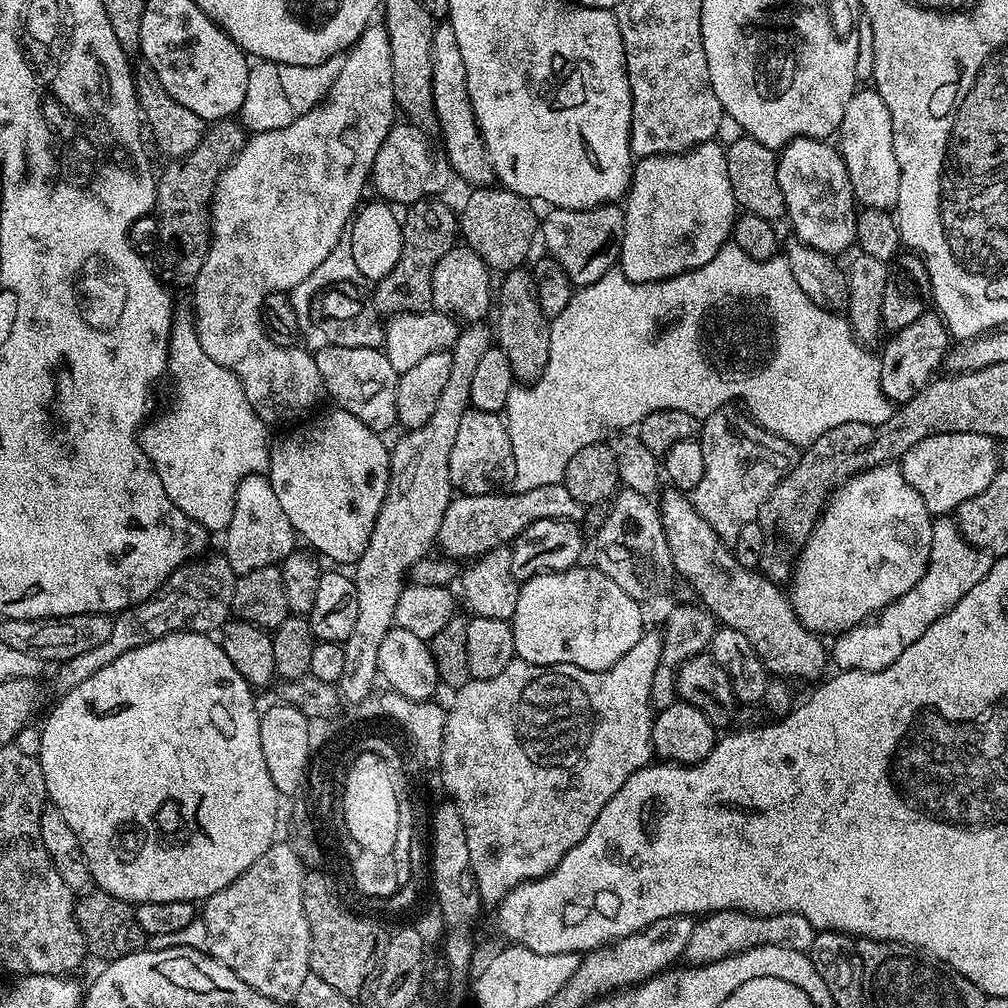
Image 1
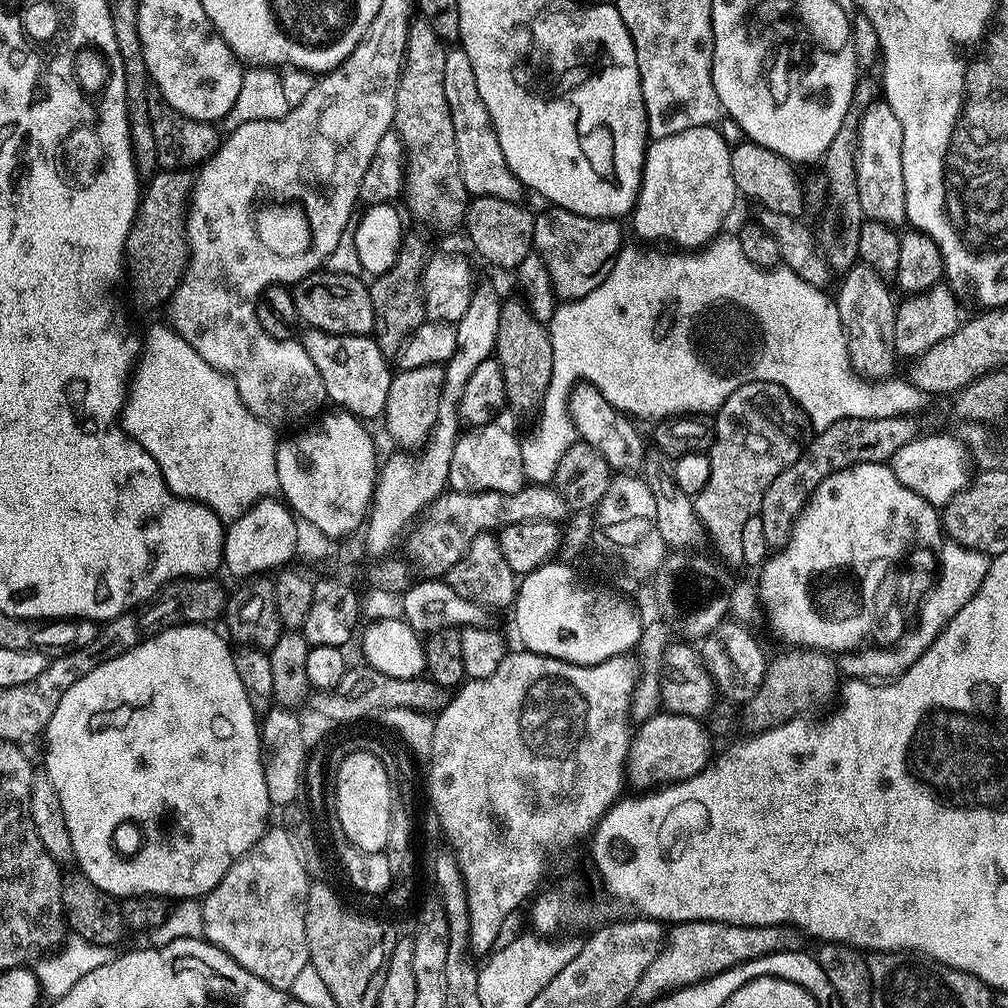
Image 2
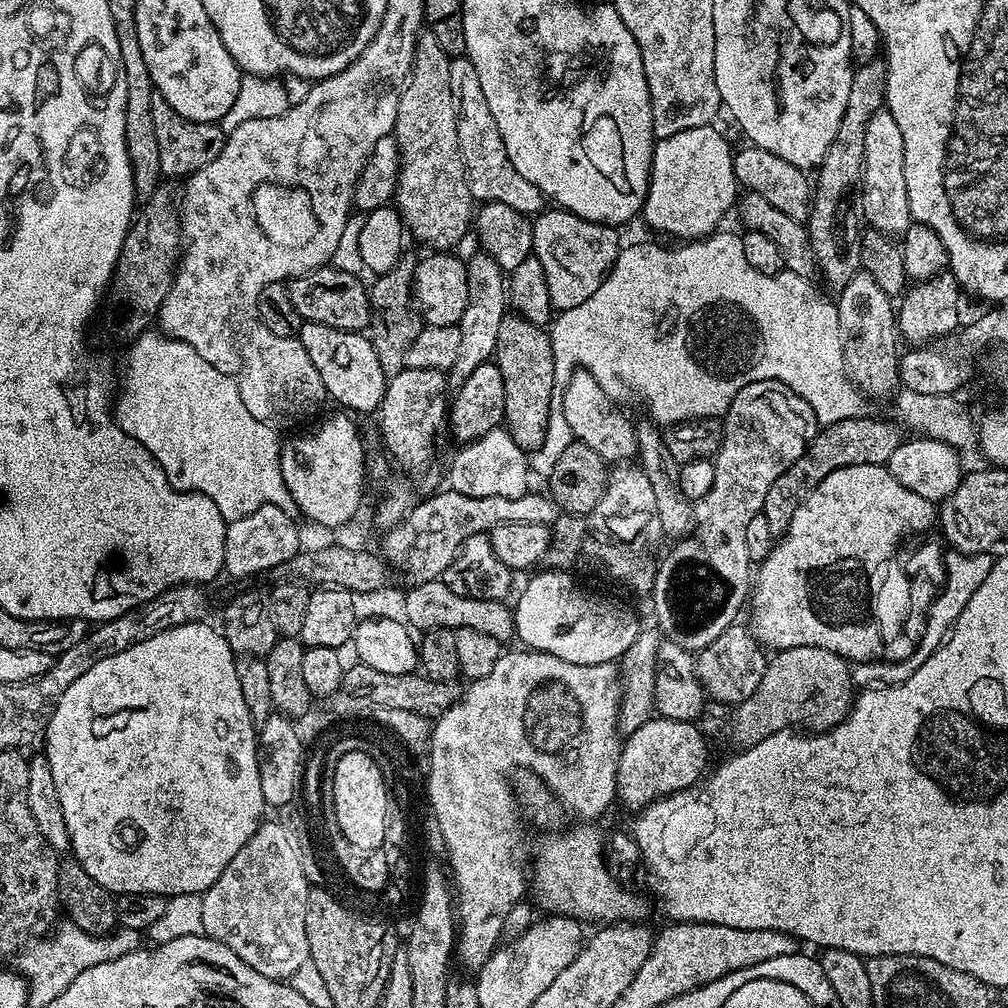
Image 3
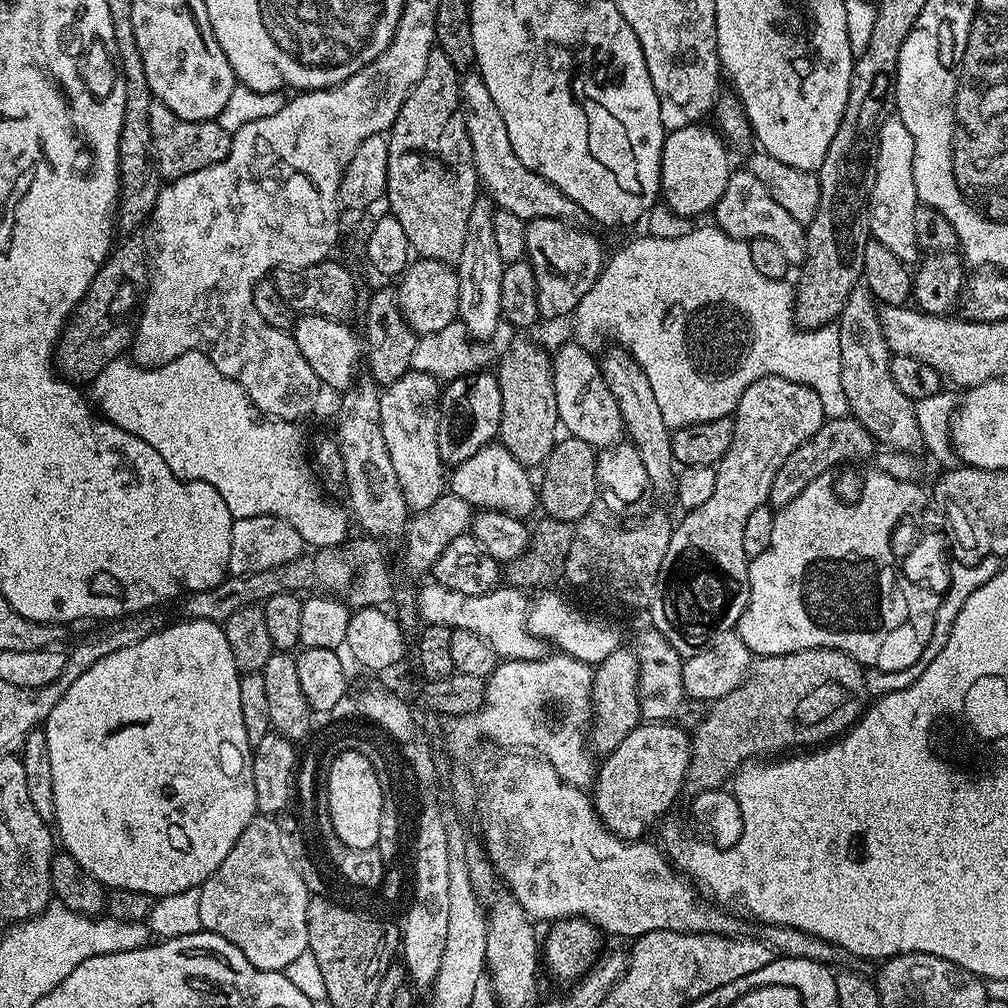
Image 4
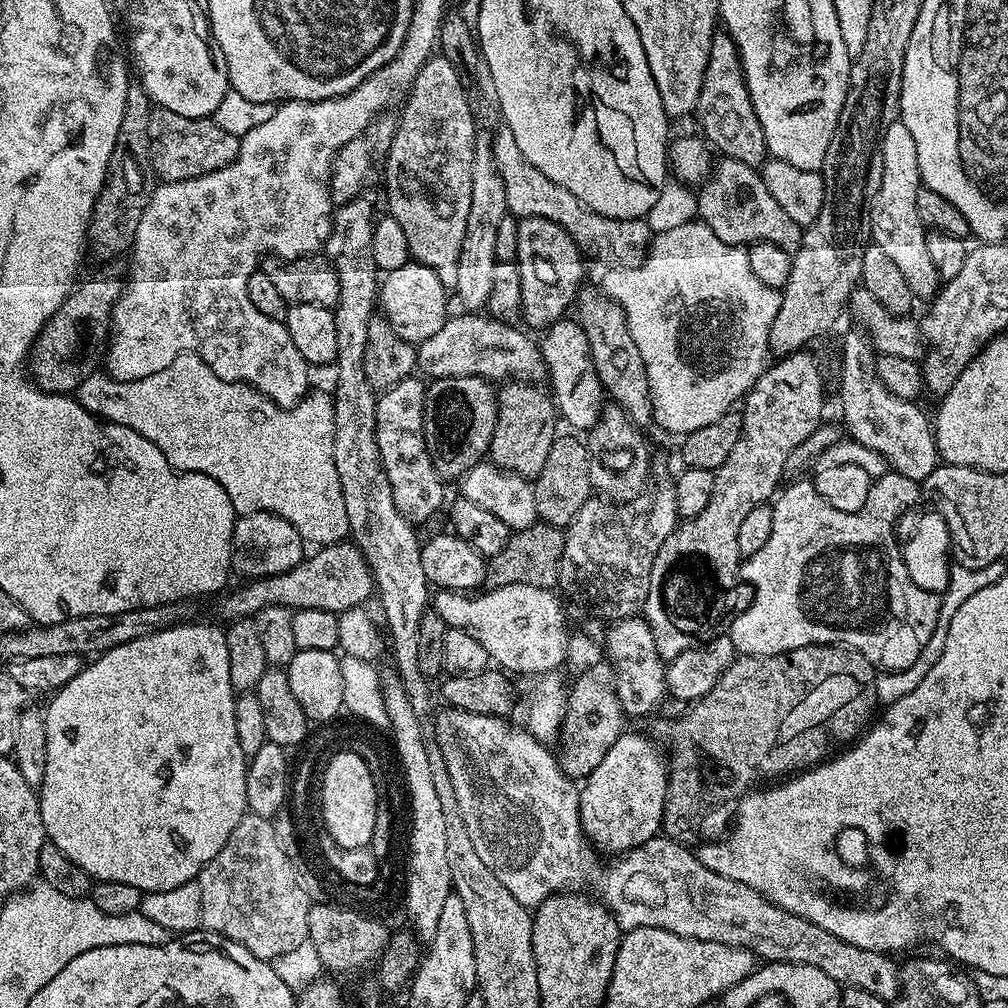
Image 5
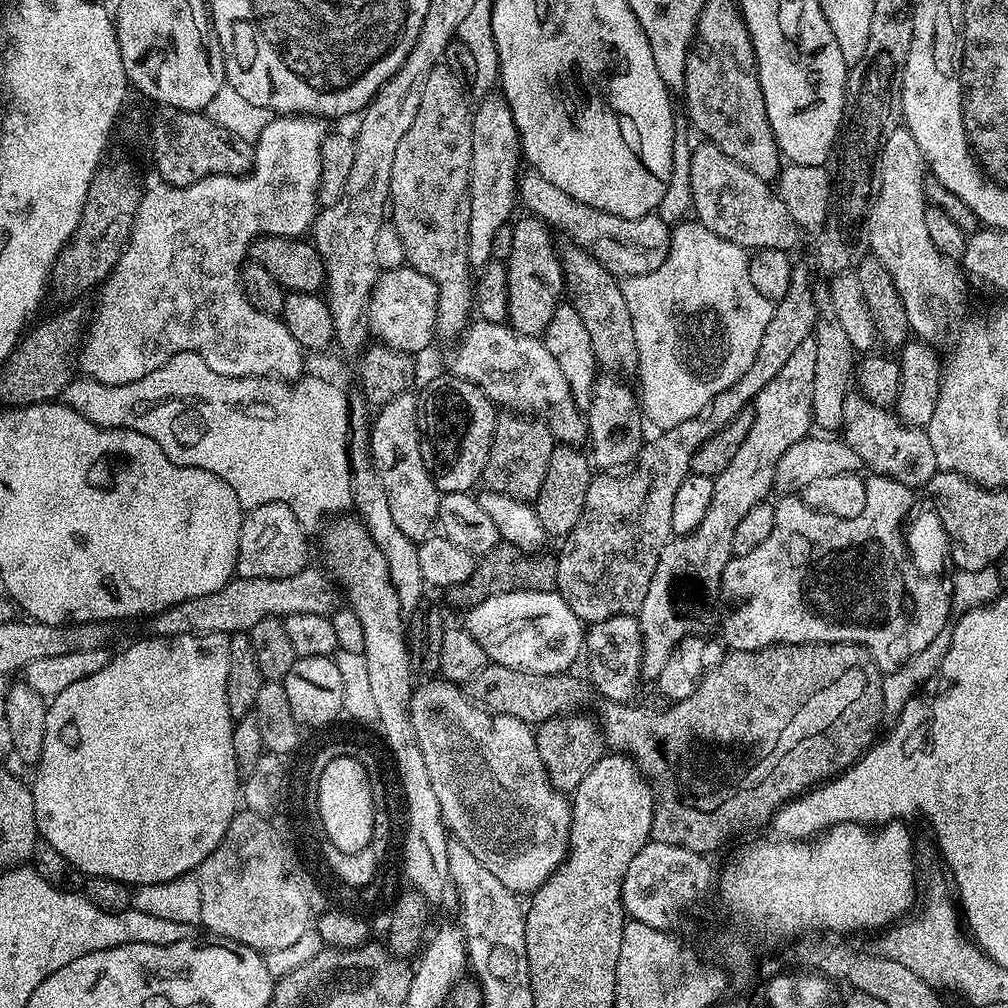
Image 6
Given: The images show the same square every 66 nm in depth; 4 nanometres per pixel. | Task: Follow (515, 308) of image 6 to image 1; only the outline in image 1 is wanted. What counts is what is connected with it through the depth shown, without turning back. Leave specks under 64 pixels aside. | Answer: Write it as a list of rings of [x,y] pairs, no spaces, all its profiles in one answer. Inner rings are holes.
[[[619,203],[600,204],[596,208],[590,208],[583,212],[570,210],[569,208],[552,208],[549,216],[542,220],[542,244],[546,247],[547,255],[558,262],[568,281],[574,286],[583,286],[598,282],[602,274],[613,271],[617,267],[620,258],[620,243],[624,233],[624,209]]]

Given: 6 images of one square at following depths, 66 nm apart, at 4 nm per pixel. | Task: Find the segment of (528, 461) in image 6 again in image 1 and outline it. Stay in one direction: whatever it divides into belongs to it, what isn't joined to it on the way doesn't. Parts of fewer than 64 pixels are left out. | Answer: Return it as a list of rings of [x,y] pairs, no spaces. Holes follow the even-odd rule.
[[[521,266],[512,272],[503,273],[498,284],[498,299],[495,301],[496,324],[494,336],[498,347],[510,358],[513,377],[520,382],[534,382],[546,370],[550,358],[549,317],[542,314],[538,302],[538,290],[532,280],[532,273]]]

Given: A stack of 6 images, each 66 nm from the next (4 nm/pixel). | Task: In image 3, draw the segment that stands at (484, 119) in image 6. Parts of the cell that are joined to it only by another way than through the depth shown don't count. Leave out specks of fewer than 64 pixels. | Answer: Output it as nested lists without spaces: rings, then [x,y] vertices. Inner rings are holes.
[[[482,250],[477,256],[467,257],[468,265],[468,301],[458,325],[460,330],[460,349],[454,358],[454,366],[447,369],[449,389],[455,390],[478,370],[478,366],[489,363],[496,355],[498,343],[498,326],[506,314],[506,273],[500,269],[498,262]]]

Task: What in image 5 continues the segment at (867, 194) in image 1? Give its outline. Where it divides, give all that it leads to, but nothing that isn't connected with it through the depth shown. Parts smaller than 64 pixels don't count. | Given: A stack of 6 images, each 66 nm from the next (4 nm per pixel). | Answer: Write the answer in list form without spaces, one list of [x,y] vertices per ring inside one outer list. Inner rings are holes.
[[[892,122],[884,129],[880,153],[882,154],[882,186],[878,186],[878,194],[874,194],[872,203],[871,243],[882,246],[882,251],[898,265],[898,270],[902,270],[913,297],[935,297],[938,291],[936,267],[934,262],[930,262],[930,250],[926,250],[928,232],[916,205],[916,189],[921,187],[918,146],[914,146],[914,138],[904,124]]]

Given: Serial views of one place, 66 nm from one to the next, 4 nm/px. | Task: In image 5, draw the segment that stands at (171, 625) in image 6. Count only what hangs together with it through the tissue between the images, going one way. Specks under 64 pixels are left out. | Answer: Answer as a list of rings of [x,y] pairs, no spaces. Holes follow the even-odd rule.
[[[341,542],[321,547],[310,558],[300,561],[297,568],[286,570],[282,574],[252,578],[241,588],[236,588],[220,604],[220,612],[225,621],[247,620],[255,617],[266,606],[283,608],[313,608],[330,610],[337,614],[367,605],[374,596],[374,577],[368,567],[368,559],[355,542]]]

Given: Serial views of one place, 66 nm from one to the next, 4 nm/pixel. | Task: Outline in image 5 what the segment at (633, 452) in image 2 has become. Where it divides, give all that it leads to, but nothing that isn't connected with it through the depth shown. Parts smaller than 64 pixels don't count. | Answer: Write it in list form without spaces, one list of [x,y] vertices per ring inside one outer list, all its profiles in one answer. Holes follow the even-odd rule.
[[[565,318],[552,324],[543,333],[544,341],[539,341],[540,353],[544,356],[547,383],[552,383],[550,395],[555,403],[559,419],[569,424],[569,429],[590,430],[598,422],[606,403],[606,393],[594,370],[594,358],[590,354],[590,342],[575,319]]]

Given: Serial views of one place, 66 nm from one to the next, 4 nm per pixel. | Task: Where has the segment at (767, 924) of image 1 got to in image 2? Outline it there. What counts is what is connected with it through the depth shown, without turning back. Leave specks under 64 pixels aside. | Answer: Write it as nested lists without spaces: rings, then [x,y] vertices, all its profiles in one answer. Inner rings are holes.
[[[687,920],[685,924],[675,925],[667,935],[663,951],[650,964],[646,974],[642,974],[642,982],[638,982],[636,987],[635,999],[651,1002],[677,988],[697,984],[747,960],[779,952],[805,951],[804,940],[805,933],[790,924],[734,926],[713,920]]]

